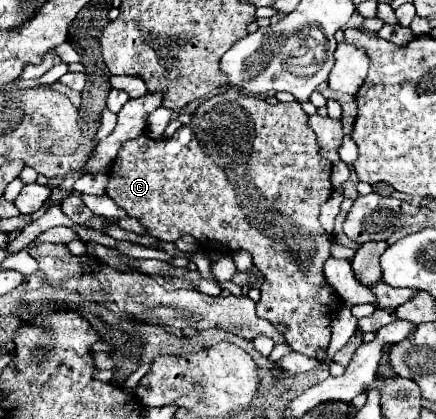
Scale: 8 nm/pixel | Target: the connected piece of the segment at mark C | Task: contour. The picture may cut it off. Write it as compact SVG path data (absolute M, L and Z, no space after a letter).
M228 89L220 95L214 95L210 99L206 99L192 115L192 121L184 127L180 127L172 137L166 139L150 139L146 133L124 141L118 157L110 169L110 179L106 185L106 195L112 197L116 201L116 205L120 205L130 217L136 217L148 231L150 235L158 237L160 241L168 241L174 243L178 239L178 235L182 233L190 233L198 239L200 245L204 245L202 249L206 251L238 251L244 249L248 253L252 253L252 261L254 267L264 275L264 291L260 301L256 303L256 313L262 319L268 319L272 323L284 323L288 327L286 331L286 341L288 345L298 351L304 353L308 357L316 357L316 349L320 347L328 347L330 343L330 317L338 307L338 297L336 291L328 285L328 281L324 279L322 273L322 265L324 261L330 257L330 237L326 235L326 231L322 229L322 225L318 223L318 213L320 213L320 205L330 197L332 193L332 185L330 185L330 169L332 165L320 157L320 147L316 143L316 135L312 131L312 127L308 127L308 115L302 109L300 103L276 103L276 105L268 105L268 101L254 97L254 95L246 95L238 89Z

